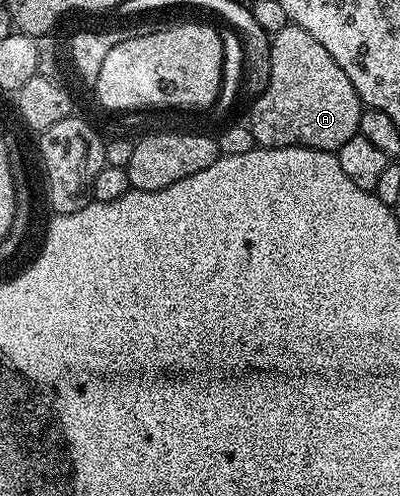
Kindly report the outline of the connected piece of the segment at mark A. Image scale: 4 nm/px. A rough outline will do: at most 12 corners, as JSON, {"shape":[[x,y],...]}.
{"shape":[[291,24],[247,119],[258,147],[336,152],[363,109],[347,72]]}

